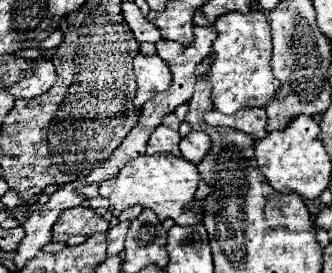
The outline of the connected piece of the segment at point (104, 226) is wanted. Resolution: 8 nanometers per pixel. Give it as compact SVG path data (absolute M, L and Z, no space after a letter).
M73 207L65 209L63 215L53 225L53 241L65 243L71 235L95 235L107 233L111 229L109 221L97 215L91 207Z

